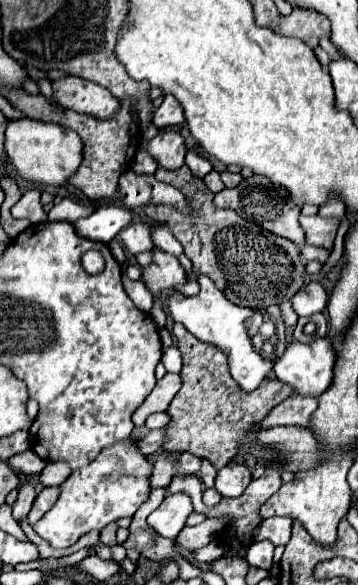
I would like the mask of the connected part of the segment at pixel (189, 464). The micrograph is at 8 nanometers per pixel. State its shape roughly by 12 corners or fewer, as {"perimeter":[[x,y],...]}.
{"perimeter":[[180,455],[180,473],[198,473],[202,459]]}

